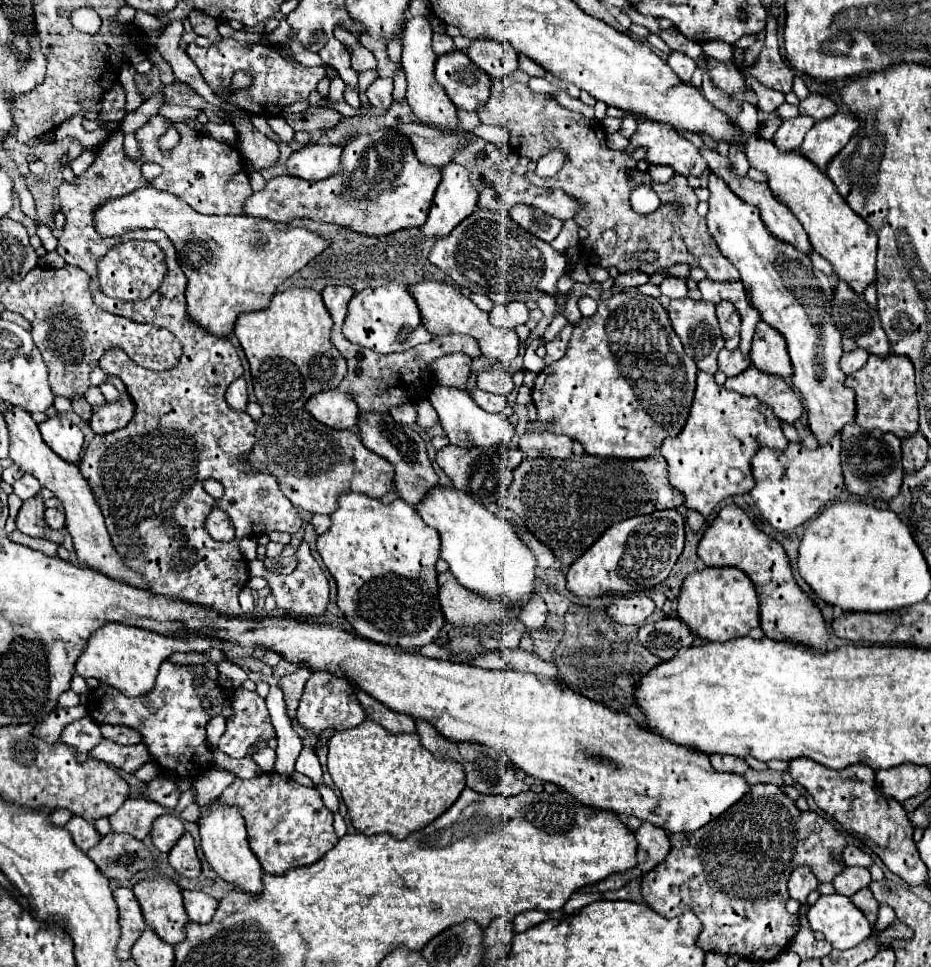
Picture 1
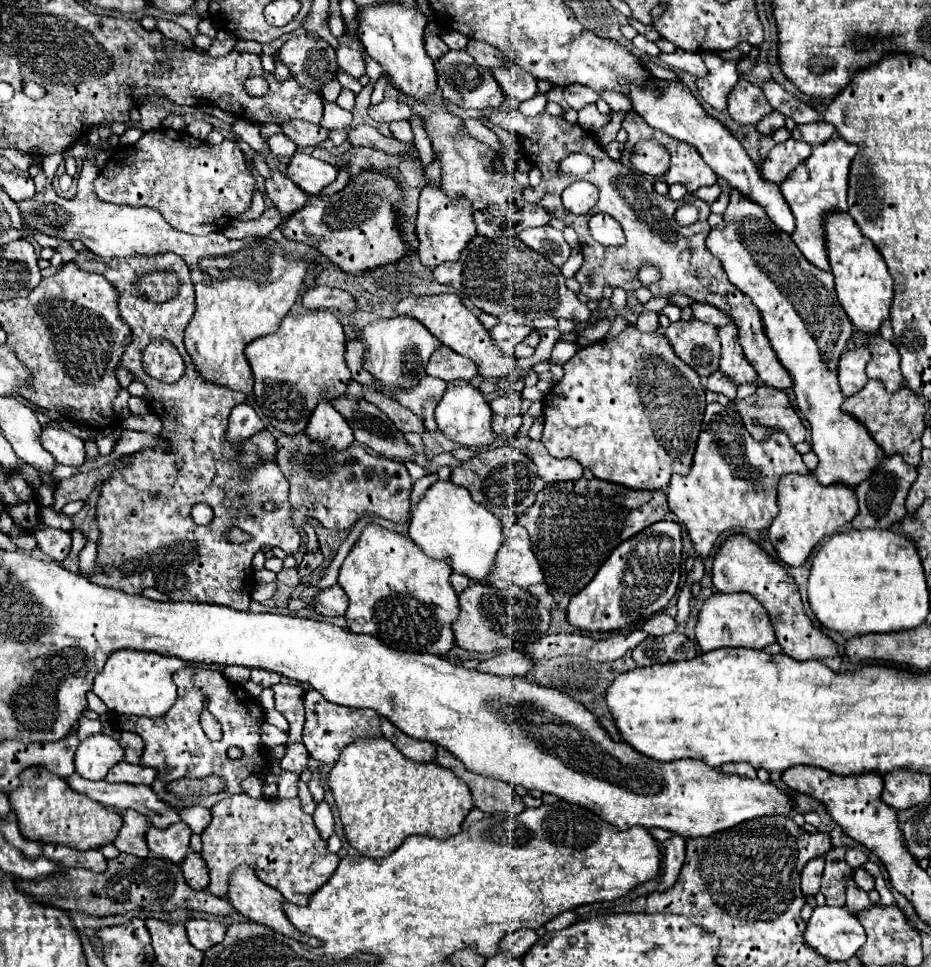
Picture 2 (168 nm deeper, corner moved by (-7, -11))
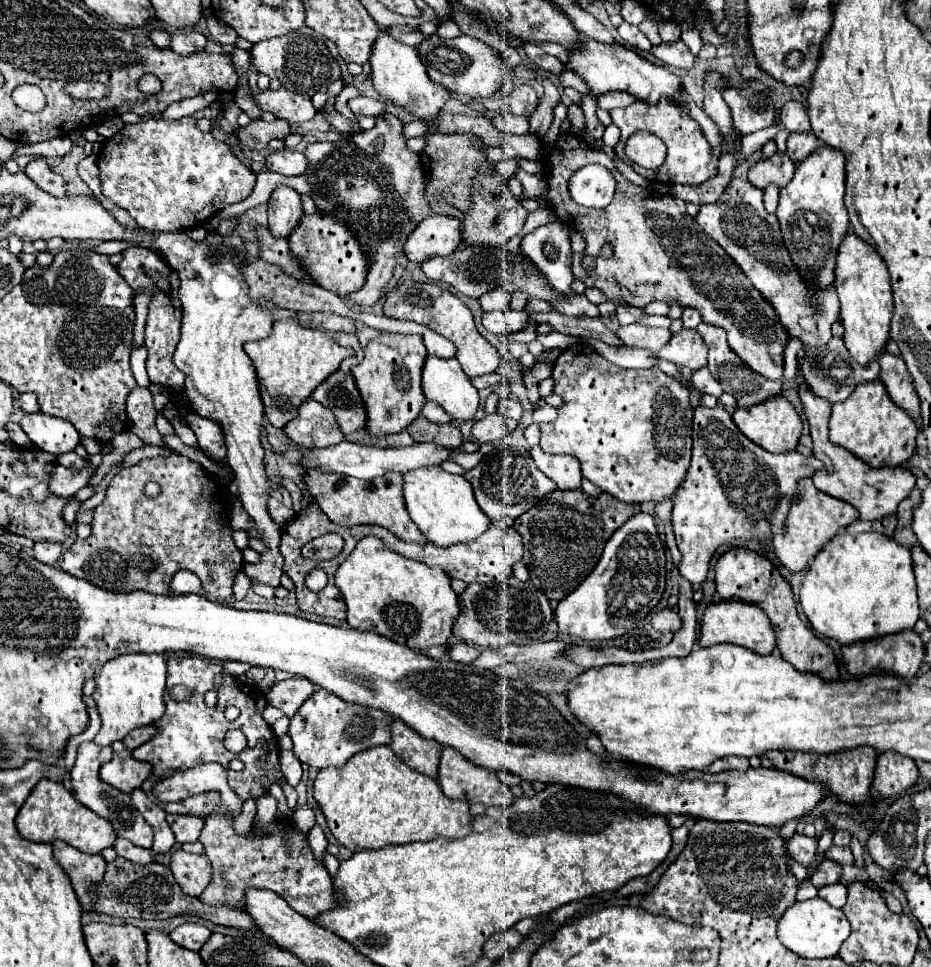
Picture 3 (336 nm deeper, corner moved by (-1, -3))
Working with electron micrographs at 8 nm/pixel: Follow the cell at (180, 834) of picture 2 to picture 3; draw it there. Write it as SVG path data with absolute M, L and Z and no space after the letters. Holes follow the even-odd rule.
M84 741L78 747L78 757L76 763L70 771L70 783L74 789L74 797L84 803L86 807L90 807L92 811L96 811L98 815L102 815L104 819L108 819L114 825L114 831L118 837L124 837L128 841L132 841L138 847L152 847L152 839L154 839L154 831L152 827L146 823L146 819L142 819L142 815L138 815L138 811L134 811L134 807L130 807L130 803L126 803L126 793L110 787L108 783L102 783L98 777L98 769L112 759L112 747L110 745L98 745L94 741Z

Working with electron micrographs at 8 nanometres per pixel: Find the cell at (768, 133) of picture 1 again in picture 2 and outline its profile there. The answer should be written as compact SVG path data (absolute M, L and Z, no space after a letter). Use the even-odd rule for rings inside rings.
M820 121L820 123L806 123L806 125L798 125L792 133L792 138L796 141L806 141L808 145L820 145L826 143L828 139L834 137L834 127L828 127L828 123Z

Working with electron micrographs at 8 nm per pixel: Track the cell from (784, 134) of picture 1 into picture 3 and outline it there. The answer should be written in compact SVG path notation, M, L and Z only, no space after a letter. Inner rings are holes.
M774 153L772 157L760 159L748 169L748 181L758 189L764 189L770 183L784 187L792 179L794 169L796 163L788 153Z

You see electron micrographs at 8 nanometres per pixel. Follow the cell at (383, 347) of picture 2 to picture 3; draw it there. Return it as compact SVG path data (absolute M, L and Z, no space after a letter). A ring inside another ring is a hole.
M380 331L370 339L364 351L364 361L352 367L356 387L366 403L370 427L366 431L374 437L384 437L406 429L420 413L426 397L422 393L422 367L426 361L426 347L420 335L400 335Z

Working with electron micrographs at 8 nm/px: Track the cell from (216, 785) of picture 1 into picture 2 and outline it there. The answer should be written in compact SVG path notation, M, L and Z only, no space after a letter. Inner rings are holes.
M184 807L182 811L178 811L180 819L190 827L192 833L202 833L208 823L210 823L210 809L204 809L204 807Z

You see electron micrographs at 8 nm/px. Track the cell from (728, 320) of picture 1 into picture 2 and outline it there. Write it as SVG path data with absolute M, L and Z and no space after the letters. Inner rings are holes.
M724 325L718 329L718 337L722 343L722 355L720 355L720 371L732 379L732 383L742 385L742 383L754 383L760 385L760 379L756 371L750 367L746 361L742 347L736 341L736 325Z

